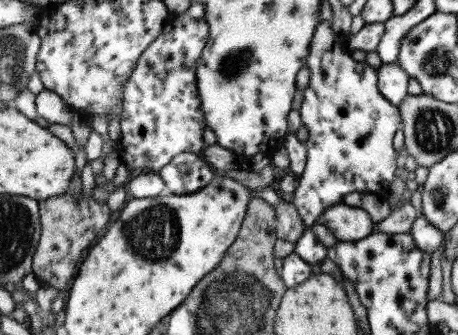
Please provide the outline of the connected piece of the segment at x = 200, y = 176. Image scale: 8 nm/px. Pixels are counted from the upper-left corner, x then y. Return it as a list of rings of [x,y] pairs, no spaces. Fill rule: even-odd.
[[[182,152],[161,171],[167,192],[191,194],[210,185],[217,170],[208,163],[202,153]]]

